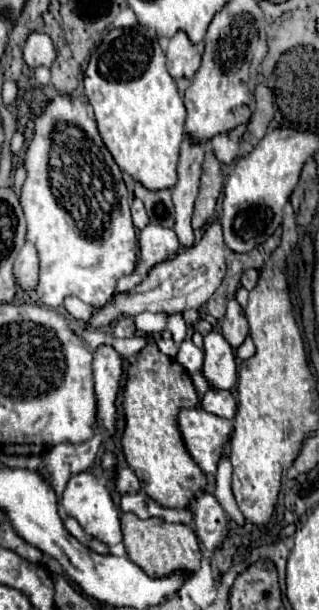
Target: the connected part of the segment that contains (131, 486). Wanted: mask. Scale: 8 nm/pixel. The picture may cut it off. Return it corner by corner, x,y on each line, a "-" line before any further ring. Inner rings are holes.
119,468
115,472
115,490
119,494
137,494
141,490
139,478
131,468

